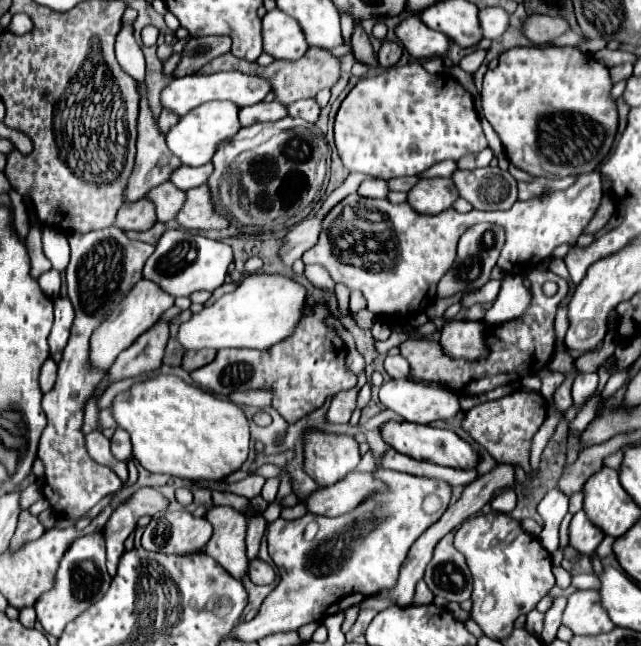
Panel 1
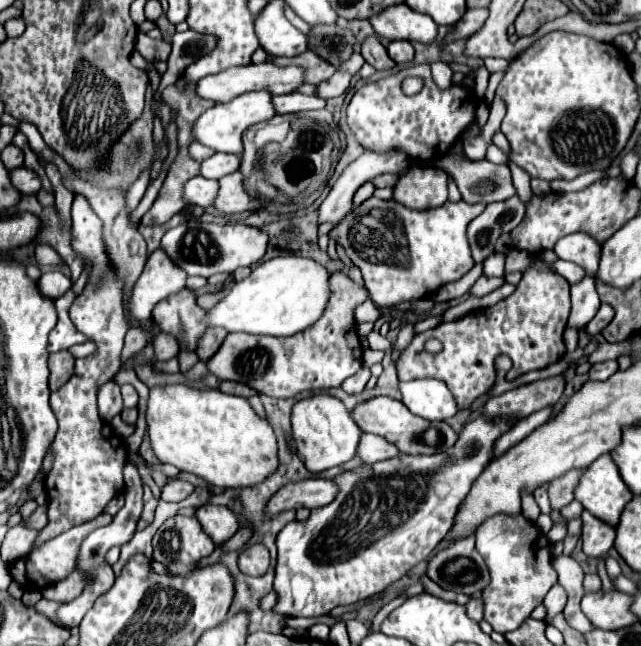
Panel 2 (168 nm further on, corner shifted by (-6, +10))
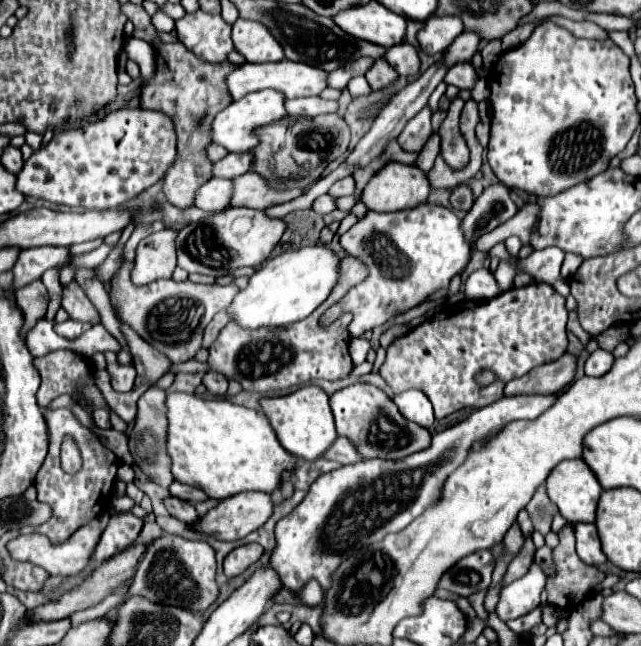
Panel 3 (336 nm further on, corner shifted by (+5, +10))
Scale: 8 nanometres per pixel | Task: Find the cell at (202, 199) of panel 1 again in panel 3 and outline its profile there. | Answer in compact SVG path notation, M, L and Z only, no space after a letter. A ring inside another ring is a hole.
M247 172L235 178L233 184L235 184L235 194L233 194L231 206L245 206L245 208L257 208L257 210L265 210L269 206L277 206L305 194L305 190L301 188L275 190L257 172Z

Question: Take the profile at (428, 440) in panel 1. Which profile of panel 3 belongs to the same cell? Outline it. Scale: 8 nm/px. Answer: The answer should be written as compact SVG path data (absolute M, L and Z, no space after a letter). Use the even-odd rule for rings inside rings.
M357 382L347 388L341 388L329 398L329 404L335 416L337 434L349 438L363 460L399 460L419 450L425 450L431 444L431 432L427 428L421 428L419 424L405 420L399 414L395 402L373 384Z

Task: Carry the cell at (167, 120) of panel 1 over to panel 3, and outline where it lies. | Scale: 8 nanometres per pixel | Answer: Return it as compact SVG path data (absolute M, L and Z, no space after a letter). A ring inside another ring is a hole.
M205 12L185 14L175 22L179 40L207 62L225 62L233 50L231 26L221 18Z

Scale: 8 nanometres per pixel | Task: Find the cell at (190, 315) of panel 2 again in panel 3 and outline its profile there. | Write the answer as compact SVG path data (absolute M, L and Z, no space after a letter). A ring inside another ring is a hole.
M125 260L111 278L109 300L113 314L121 324L133 328L143 340L147 340L147 344L151 344L155 350L165 354L175 364L195 358L197 350L201 348L205 326L219 310L229 308L235 294L239 292L235 284L195 284L189 280L175 282L173 278L155 280L145 286L135 286L131 282L131 270L133 262Z

